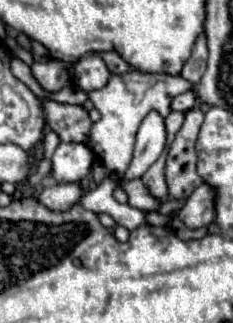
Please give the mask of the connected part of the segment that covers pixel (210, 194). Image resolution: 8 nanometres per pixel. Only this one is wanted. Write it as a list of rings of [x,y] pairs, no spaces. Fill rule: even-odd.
[[[208,184],[198,186],[180,208],[178,218],[192,230],[208,226],[214,220],[214,190]]]

